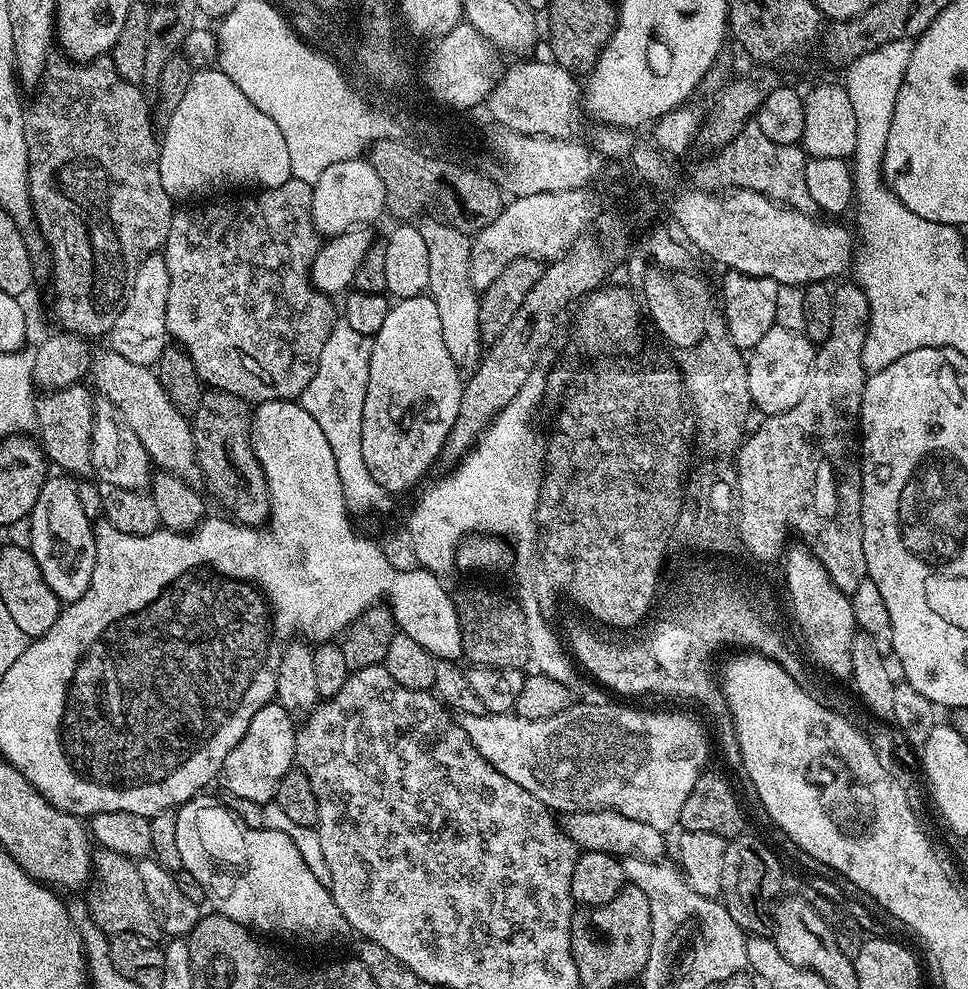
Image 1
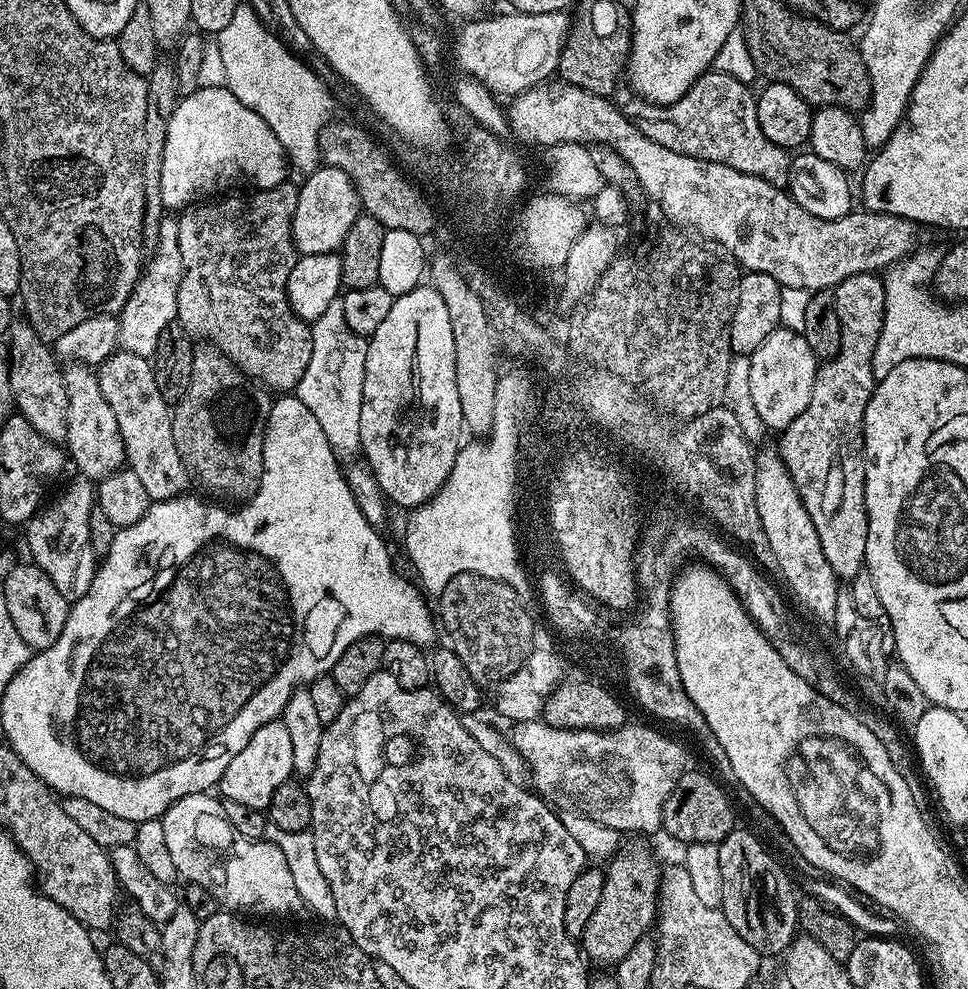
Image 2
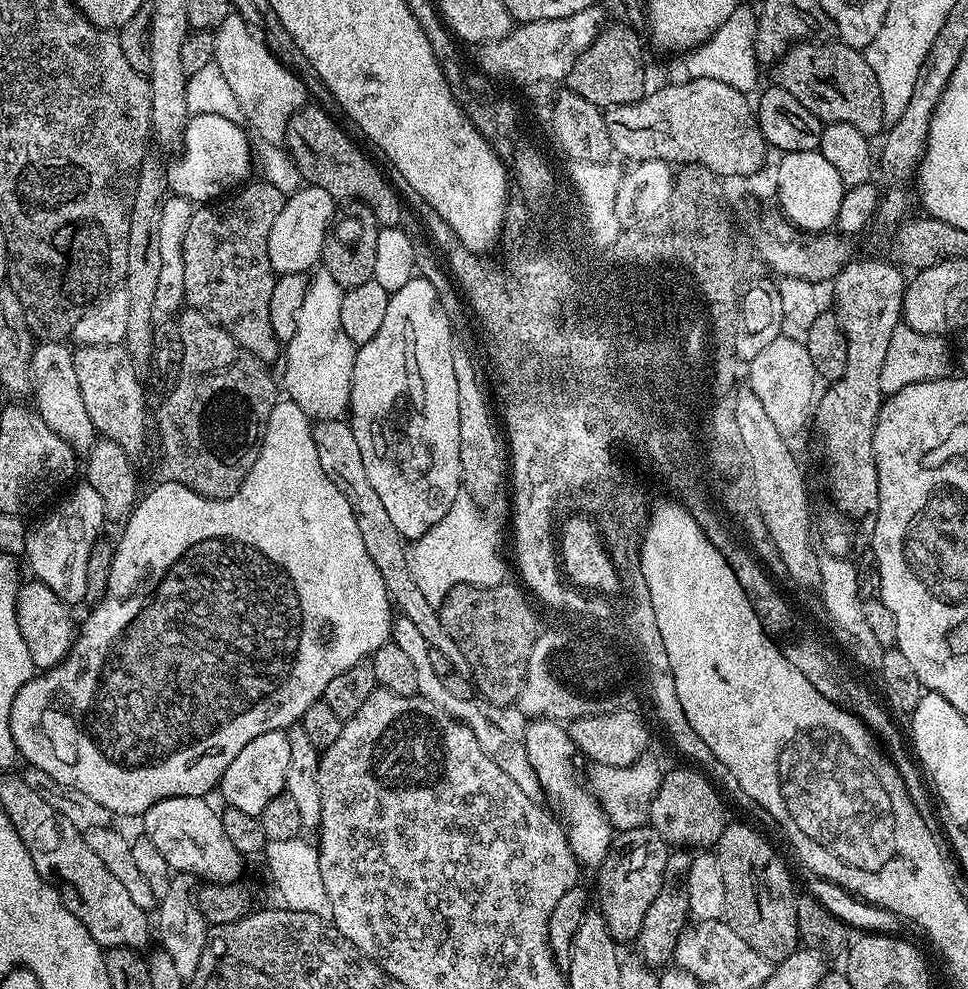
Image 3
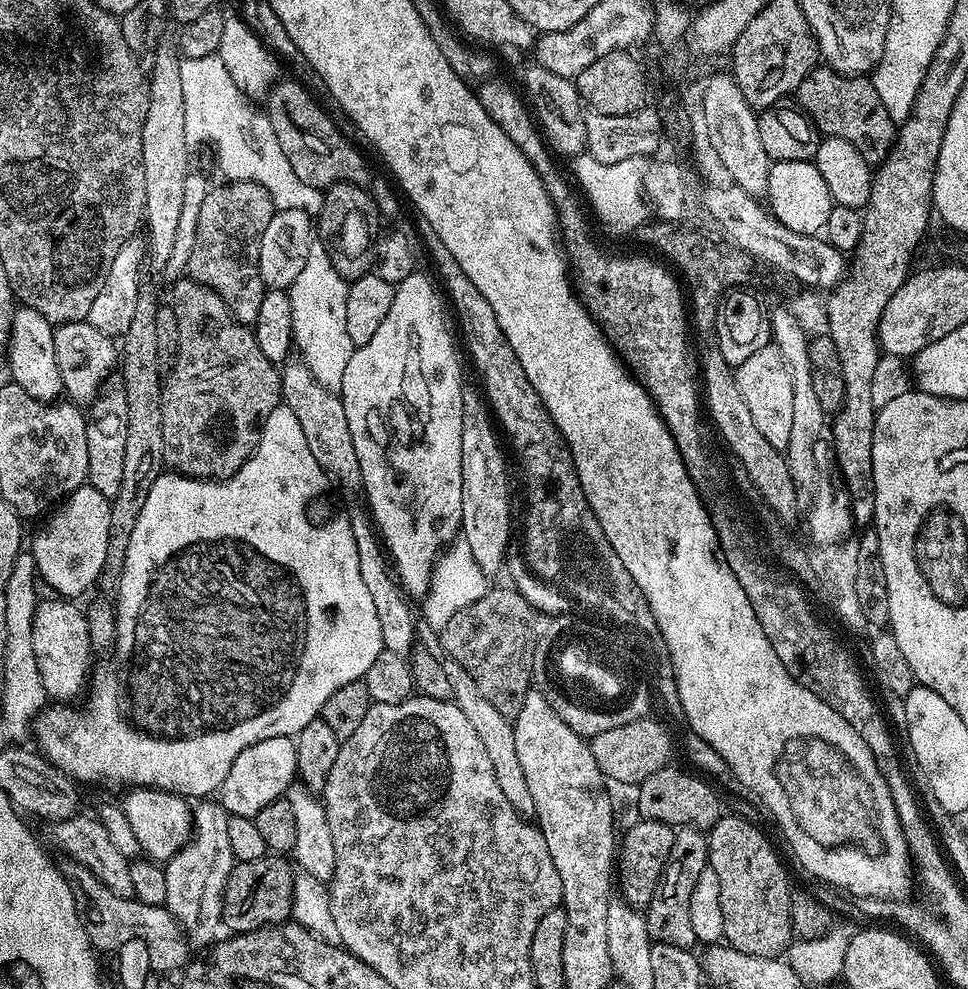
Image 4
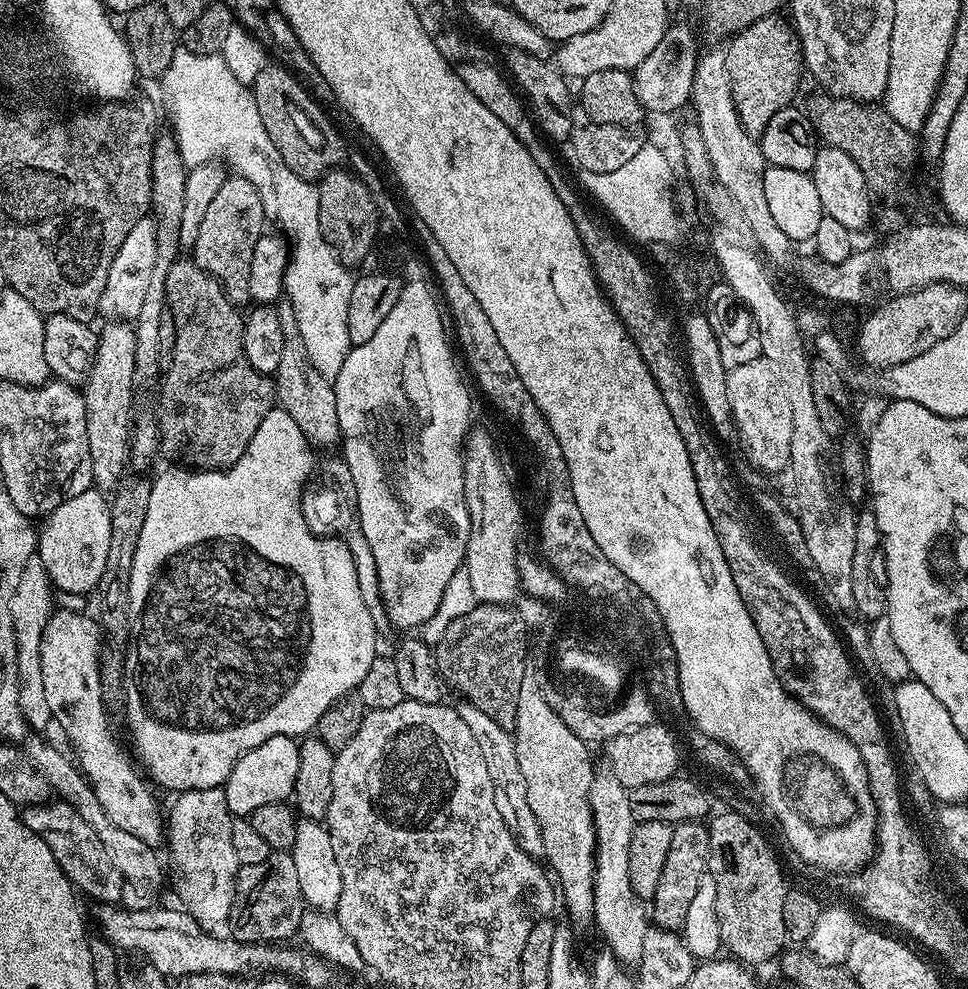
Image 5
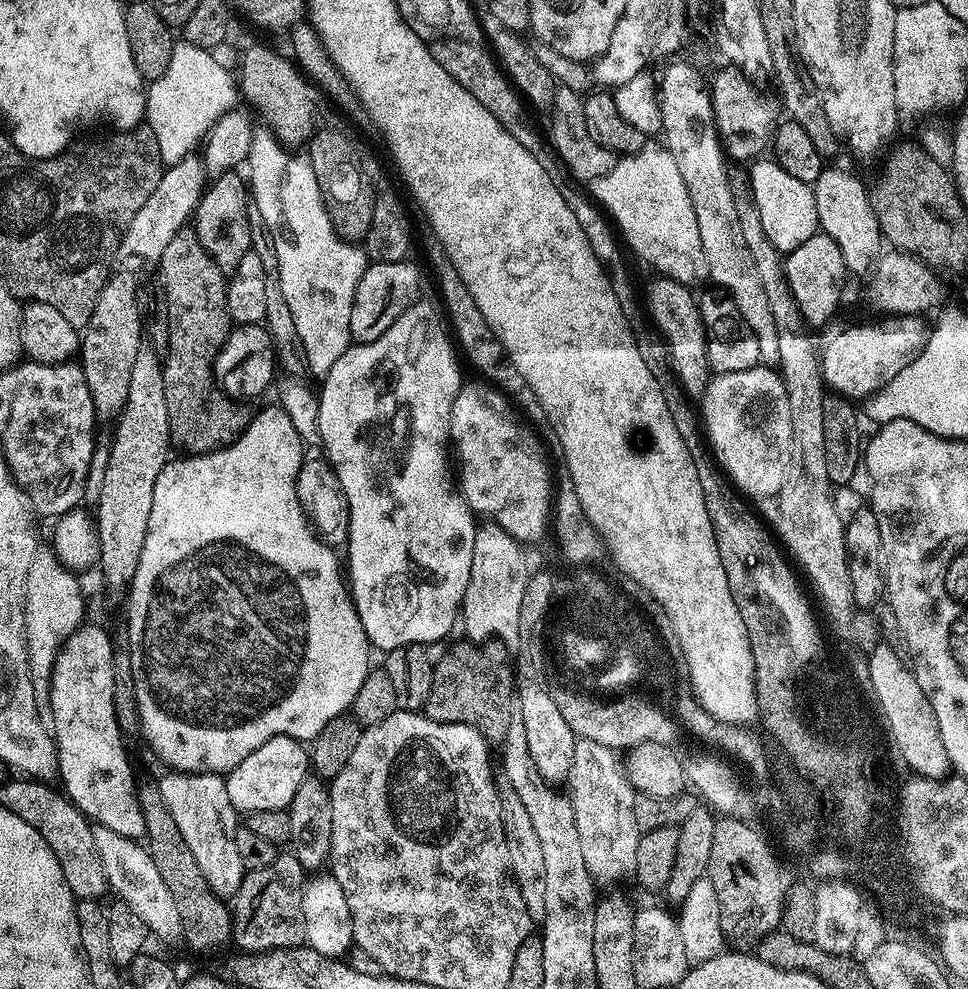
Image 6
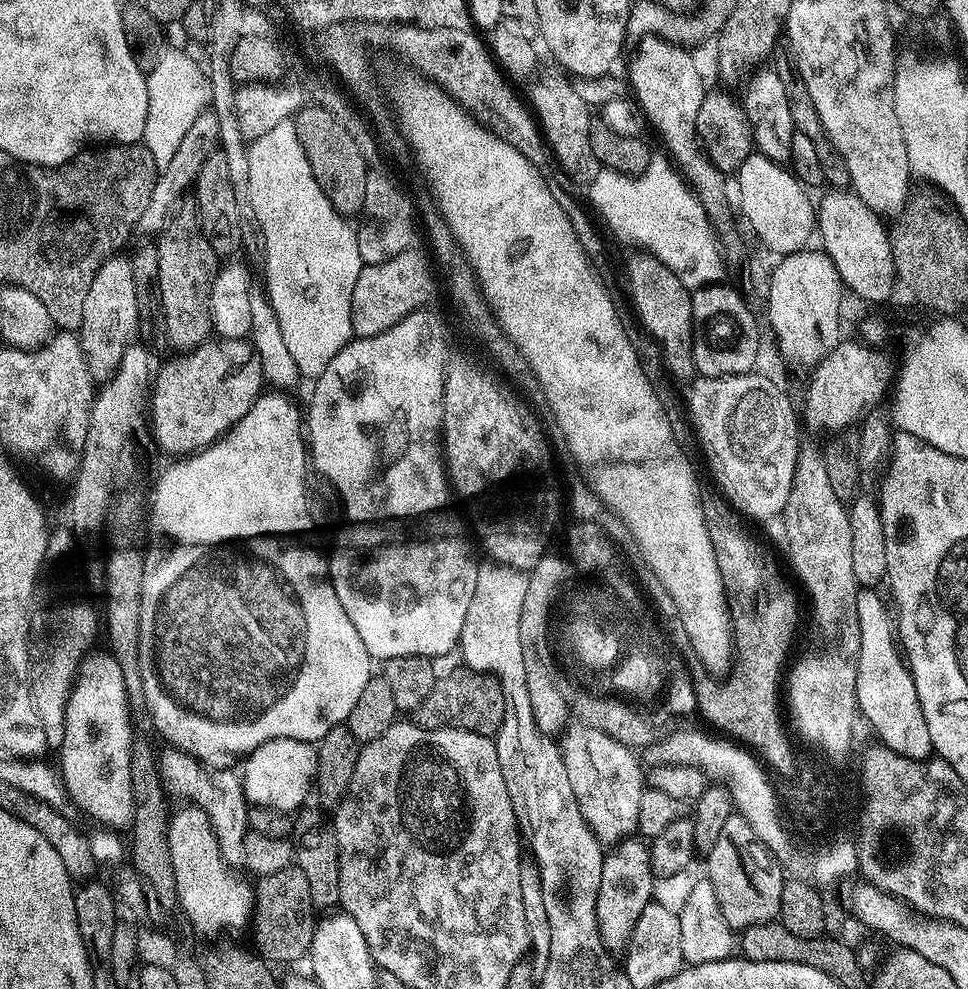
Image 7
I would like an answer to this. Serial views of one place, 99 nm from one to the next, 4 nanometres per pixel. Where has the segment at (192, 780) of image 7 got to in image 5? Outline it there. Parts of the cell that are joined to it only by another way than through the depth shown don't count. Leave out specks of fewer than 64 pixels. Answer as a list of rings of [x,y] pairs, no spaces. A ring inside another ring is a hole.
[[[223,787],[206,790],[181,792],[175,797],[172,809],[166,812],[166,844],[172,847],[172,864],[176,867],[176,892],[183,911],[198,922],[204,932],[220,934],[228,928],[230,910],[236,893],[236,873],[241,865],[234,855],[234,837],[230,834],[233,822],[232,811],[228,808]]]

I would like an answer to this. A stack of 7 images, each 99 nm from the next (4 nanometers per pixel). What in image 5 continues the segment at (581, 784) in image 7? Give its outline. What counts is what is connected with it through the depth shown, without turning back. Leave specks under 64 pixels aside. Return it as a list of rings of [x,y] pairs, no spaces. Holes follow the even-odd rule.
[[[607,770],[597,771],[590,786],[590,806],[596,831],[596,869],[594,870],[594,908],[596,918],[594,928],[600,931],[605,940],[607,951],[613,952],[625,966],[639,965],[642,958],[642,941],[646,938],[646,930],[650,926],[650,912],[646,902],[634,894],[634,886],[630,886],[630,838],[637,826],[637,820],[630,810],[629,789],[621,786],[618,778]]]

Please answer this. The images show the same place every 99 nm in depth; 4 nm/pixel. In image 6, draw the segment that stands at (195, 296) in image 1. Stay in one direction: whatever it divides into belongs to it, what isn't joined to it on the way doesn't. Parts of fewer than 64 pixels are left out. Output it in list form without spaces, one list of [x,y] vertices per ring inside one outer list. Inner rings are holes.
[[[233,170],[215,177],[204,188],[194,213],[196,237],[202,242],[206,254],[214,258],[214,262],[225,274],[235,272],[238,262],[242,262],[242,254],[252,248],[252,231],[248,221],[250,188],[245,177],[243,180],[240,174],[239,171]]]

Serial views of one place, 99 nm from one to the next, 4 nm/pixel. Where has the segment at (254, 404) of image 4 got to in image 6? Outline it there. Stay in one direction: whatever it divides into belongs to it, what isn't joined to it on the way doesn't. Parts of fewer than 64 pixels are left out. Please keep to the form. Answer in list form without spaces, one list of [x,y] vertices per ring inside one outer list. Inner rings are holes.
[[[186,226],[170,238],[160,259],[159,276],[164,291],[162,308],[168,313],[168,346],[163,365],[172,448],[181,448],[181,453],[188,456],[207,456],[235,442],[254,415],[253,409],[244,405],[247,403],[233,398],[220,386],[214,371],[220,347],[234,327],[228,313],[226,274],[206,254],[195,227]]]

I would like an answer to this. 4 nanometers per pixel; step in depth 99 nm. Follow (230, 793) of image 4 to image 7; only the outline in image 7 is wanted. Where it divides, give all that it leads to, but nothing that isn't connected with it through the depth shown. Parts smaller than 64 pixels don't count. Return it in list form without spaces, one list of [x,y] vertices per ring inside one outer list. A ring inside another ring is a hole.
[[[274,738],[259,744],[243,761],[244,798],[252,806],[270,806],[289,814],[313,791],[316,782],[317,745],[307,740]]]

